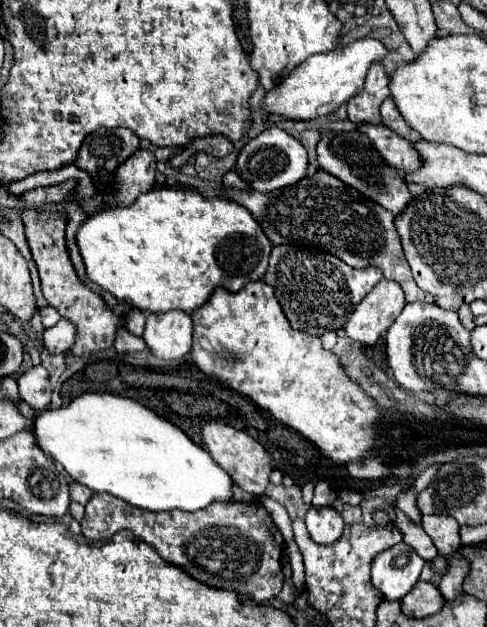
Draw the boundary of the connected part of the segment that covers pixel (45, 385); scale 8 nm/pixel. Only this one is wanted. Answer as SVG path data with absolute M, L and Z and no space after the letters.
M42 365L30 367L26 373L18 377L18 391L30 407L34 407L36 411L44 411L50 405L50 395L52 395L48 371Z

